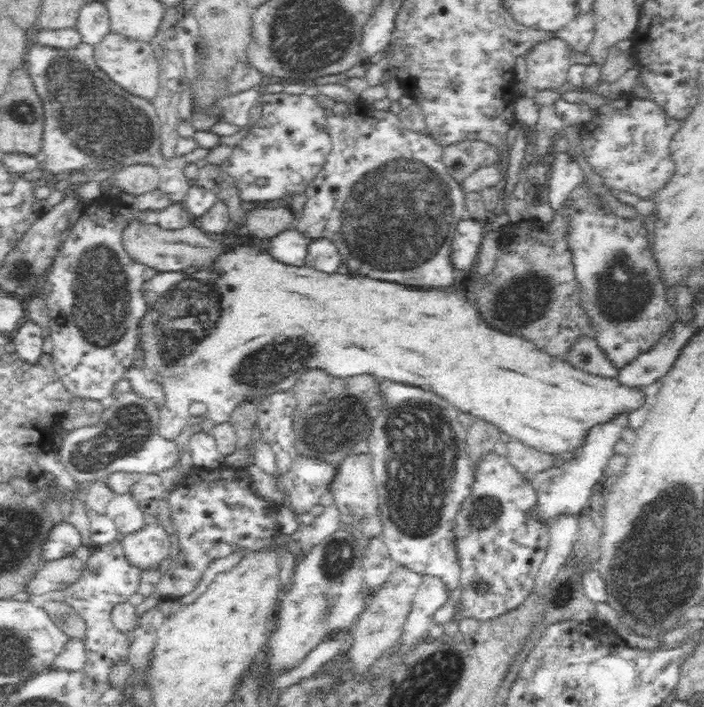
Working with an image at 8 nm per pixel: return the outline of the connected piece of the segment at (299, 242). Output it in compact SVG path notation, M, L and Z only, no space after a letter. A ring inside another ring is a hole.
M286 229L278 236L267 240L265 250L270 250L270 254L278 262L287 265L304 265L307 257L307 248L313 241L312 238L304 236L294 229Z

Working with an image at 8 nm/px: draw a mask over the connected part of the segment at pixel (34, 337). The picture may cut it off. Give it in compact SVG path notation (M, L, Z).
M24 321L14 334L15 352L30 365L35 365L45 353L42 351L42 346L44 346L43 329L41 325L32 321Z

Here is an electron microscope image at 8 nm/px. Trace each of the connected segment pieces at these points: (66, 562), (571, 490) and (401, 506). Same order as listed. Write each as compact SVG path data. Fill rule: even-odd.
M75 556L48 560L29 582L26 596L43 595L53 590L65 590L81 577L87 561Z
M618 418L618 422L610 422L606 426L598 426L598 430L590 430L590 438L586 438L586 446L578 450L578 454L570 460L549 470L538 473L530 481L536 493L536 504L526 510L526 519L538 521L547 528L562 515L579 515L588 506L588 498L592 494L592 487L606 472L606 464L612 456L612 446L618 442L616 438L622 436L622 430L626 428L628 418Z
M382 382L386 410L378 416L370 434L370 458L374 458L374 482L378 482L378 504L382 533L380 538L389 550L390 558L399 566L406 566L424 575L440 577L448 590L460 586L461 554L458 554L455 522L461 504L473 493L476 464L470 461L466 435L462 428L462 440L458 440L458 422L448 422L448 406L438 406L438 398L432 392L416 386L404 386L398 382Z

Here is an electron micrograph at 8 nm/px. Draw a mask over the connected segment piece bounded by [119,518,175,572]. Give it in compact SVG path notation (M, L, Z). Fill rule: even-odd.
M153 518L144 529L119 540L126 561L143 572L158 568L164 558L171 559L174 555L173 536Z

